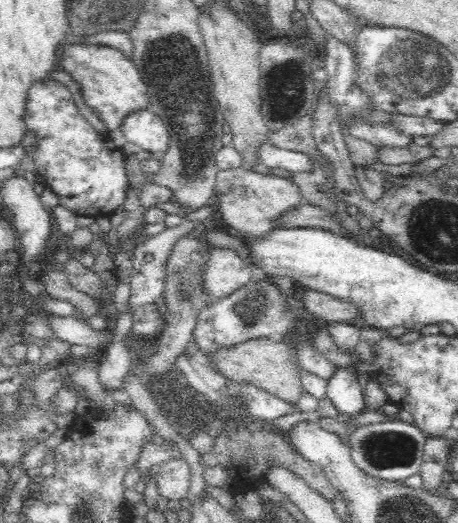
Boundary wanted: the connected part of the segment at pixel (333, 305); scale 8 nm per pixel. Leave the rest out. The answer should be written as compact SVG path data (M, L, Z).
M303 288L299 292L300 306L308 310L314 319L327 323L357 323L357 308L350 302L342 302L325 292Z

